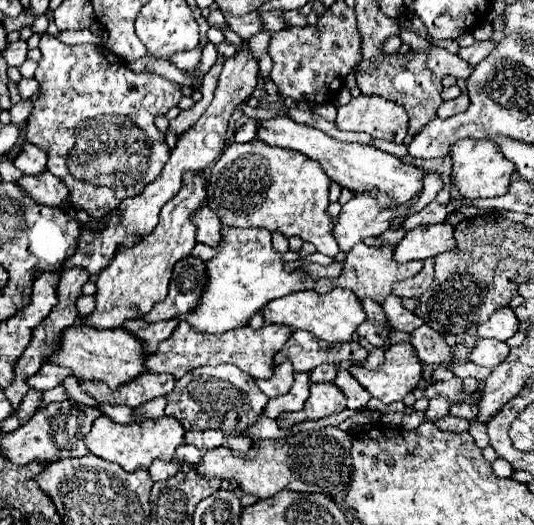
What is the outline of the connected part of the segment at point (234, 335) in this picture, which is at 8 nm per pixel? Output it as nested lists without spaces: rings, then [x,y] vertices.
[[[180,321],[172,337],[158,345],[158,351],[152,357],[148,357],[146,365],[154,373],[170,373],[176,379],[180,379],[188,371],[202,365],[232,363],[240,367],[242,371],[248,371],[254,379],[268,379],[272,375],[274,355],[284,347],[284,343],[288,341],[288,335],[292,335],[292,329],[288,329],[286,325],[276,325],[276,323],[264,325],[262,329],[252,329],[250,325],[246,325],[246,327],[232,329],[220,335],[210,335],[210,333],[194,331],[188,325],[188,321]]]

